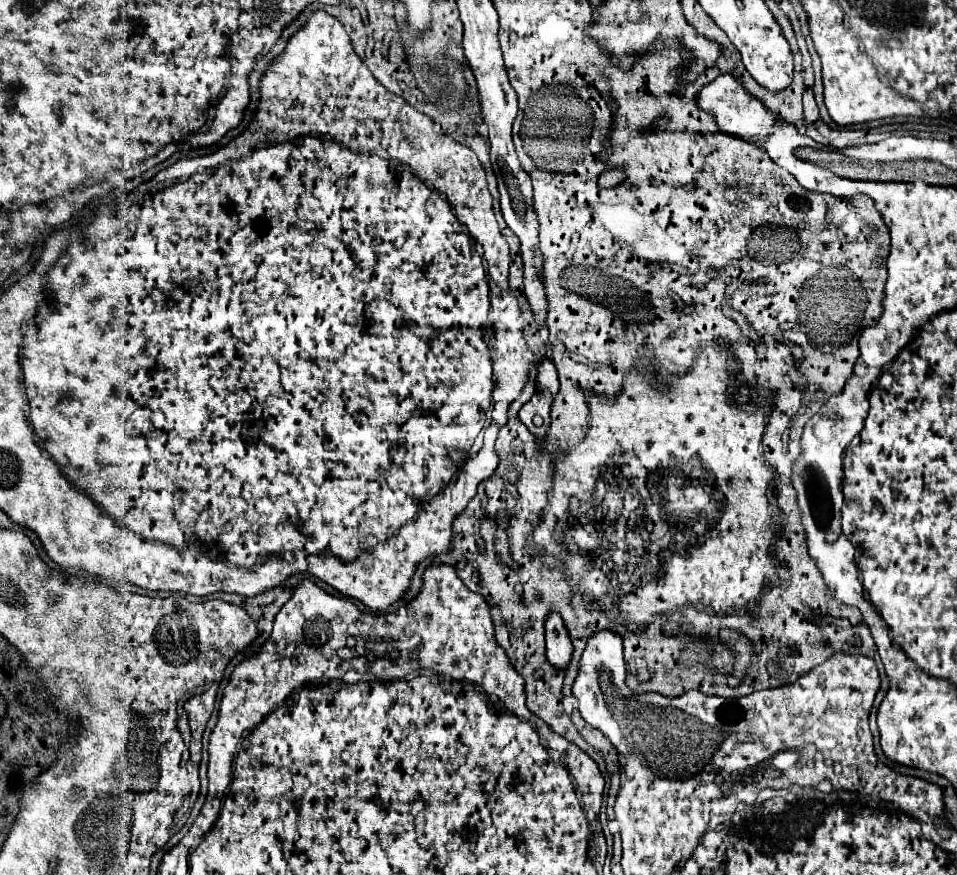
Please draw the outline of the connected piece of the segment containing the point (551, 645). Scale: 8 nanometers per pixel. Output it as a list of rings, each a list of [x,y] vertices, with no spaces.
[[[549,614],[547,624],[547,660],[555,666],[565,670],[571,662],[571,654],[573,654],[573,644],[569,640],[567,628],[563,624],[563,620],[557,614]]]

